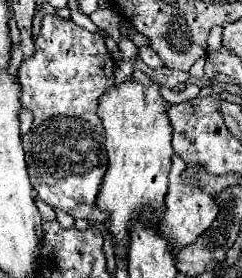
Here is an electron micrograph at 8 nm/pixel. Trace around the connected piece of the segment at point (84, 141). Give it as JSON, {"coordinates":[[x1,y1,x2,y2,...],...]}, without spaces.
{"coordinates":[[50,16,42,20,42,30,34,38,36,54,22,62,18,70,18,80,22,86,20,104,34,116,32,130,22,136,22,146,26,152,26,164,30,168,30,178,40,180,40,198,74,218,84,218,88,222,104,222,104,212,96,212,96,192,100,190,100,180,104,178,104,168,108,168,108,156,104,156,104,128,98,118,100,96,114,86,114,60,110,58,104,38,100,34,88,32,76,26,72,20,60,16]]}

